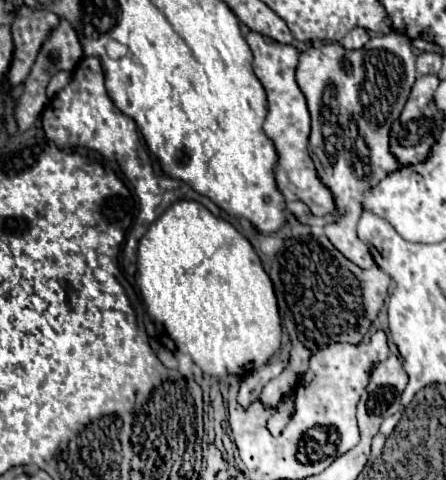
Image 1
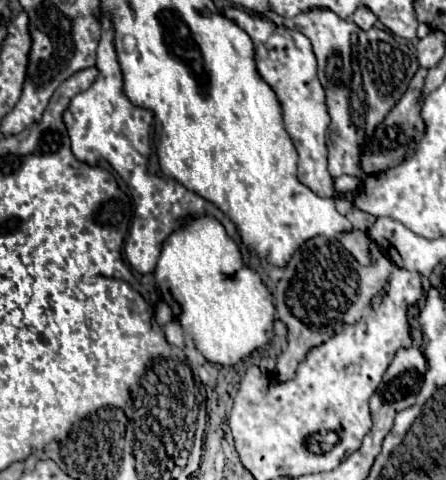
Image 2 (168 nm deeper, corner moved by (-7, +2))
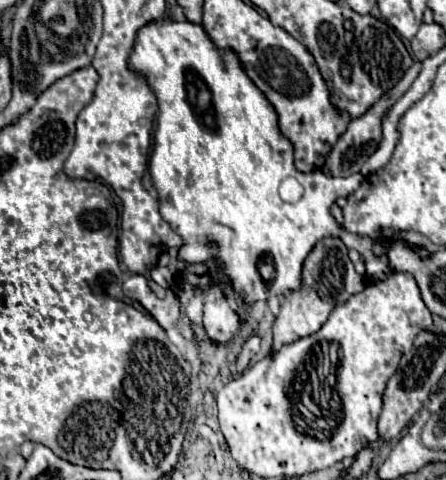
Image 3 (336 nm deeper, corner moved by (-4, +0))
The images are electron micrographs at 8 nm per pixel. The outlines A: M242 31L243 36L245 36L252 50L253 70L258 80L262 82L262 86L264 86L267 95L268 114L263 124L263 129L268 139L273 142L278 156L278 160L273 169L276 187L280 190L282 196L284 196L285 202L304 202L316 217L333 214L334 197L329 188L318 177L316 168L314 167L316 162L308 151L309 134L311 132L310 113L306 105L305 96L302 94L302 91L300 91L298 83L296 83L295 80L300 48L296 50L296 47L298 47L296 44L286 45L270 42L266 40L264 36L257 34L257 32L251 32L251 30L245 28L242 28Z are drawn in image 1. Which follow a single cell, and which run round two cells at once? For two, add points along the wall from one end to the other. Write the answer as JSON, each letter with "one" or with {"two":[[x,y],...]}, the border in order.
{"A":"one"}

